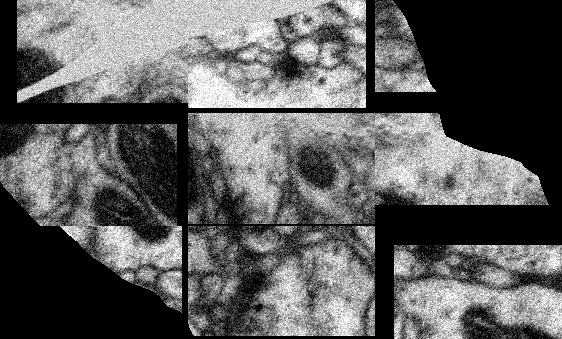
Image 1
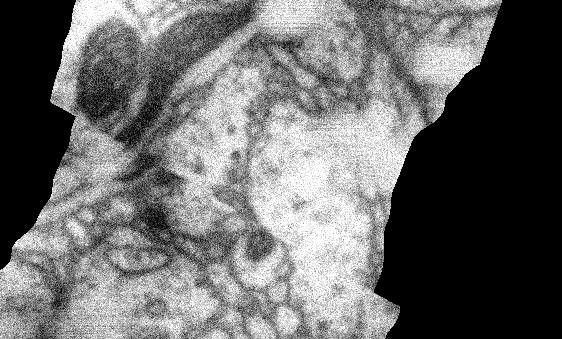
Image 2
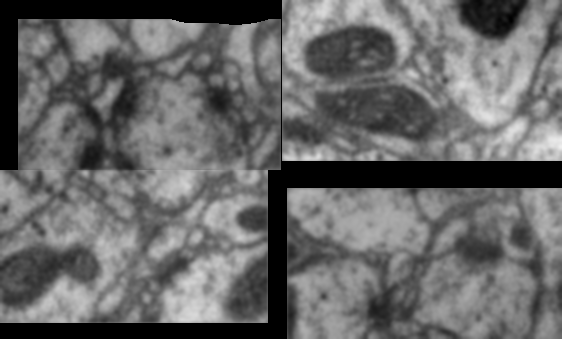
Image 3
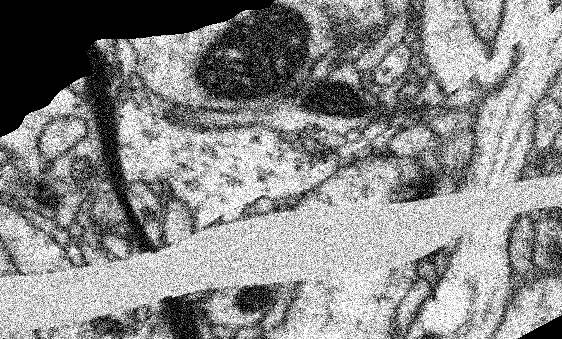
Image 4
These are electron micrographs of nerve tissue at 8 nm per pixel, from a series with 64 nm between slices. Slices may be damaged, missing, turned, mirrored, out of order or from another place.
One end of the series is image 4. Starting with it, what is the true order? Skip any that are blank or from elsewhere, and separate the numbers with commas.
4, 2, 3, 1

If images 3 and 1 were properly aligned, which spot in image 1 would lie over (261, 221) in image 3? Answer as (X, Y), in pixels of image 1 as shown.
(323, 173)

